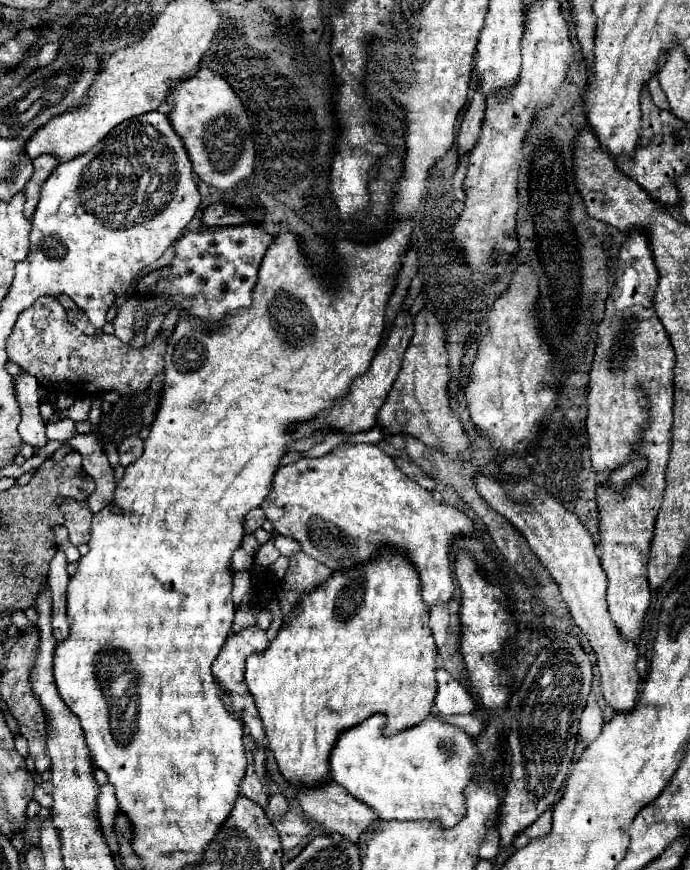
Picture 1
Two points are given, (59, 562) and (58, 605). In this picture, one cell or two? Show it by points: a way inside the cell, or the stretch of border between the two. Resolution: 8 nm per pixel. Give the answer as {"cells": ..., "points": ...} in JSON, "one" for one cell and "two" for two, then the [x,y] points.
{"cells":"one","points":[[61,584]]}

